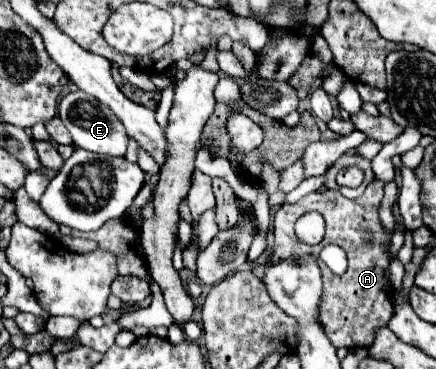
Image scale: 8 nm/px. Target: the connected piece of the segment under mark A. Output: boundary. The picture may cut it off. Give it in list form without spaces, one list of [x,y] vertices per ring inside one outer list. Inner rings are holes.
[[[373,178],[373,182],[365,188],[363,196],[349,200],[341,196],[337,190],[325,190],[325,192],[311,192],[305,198],[301,198],[295,204],[283,204],[275,212],[275,250],[271,256],[267,256],[265,262],[253,264],[253,274],[263,278],[265,268],[269,264],[277,264],[277,260],[289,260],[303,254],[315,254],[327,246],[327,244],[339,244],[349,258],[349,268],[343,276],[333,274],[327,266],[321,264],[321,276],[323,276],[323,296],[319,302],[319,320],[321,328],[331,340],[335,348],[369,348],[373,344],[373,332],[381,326],[387,326],[387,320],[393,314],[391,294],[391,272],[389,272],[389,234],[383,228],[379,220],[379,206],[383,200],[383,182],[379,178]],[[317,210],[327,224],[325,236],[319,244],[309,246],[301,240],[297,240],[293,224],[297,218],[301,218],[305,212]],[[369,236],[369,240],[365,240]]]

